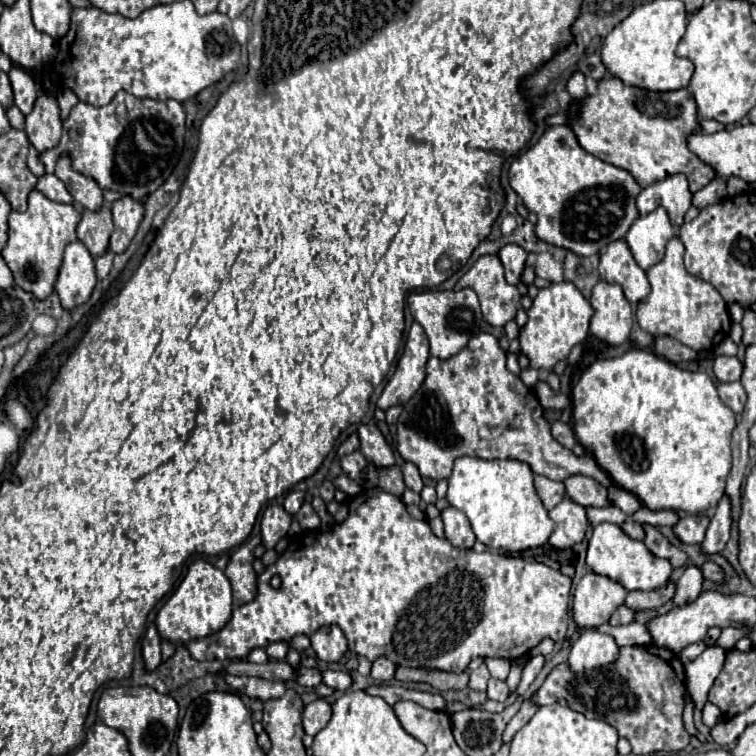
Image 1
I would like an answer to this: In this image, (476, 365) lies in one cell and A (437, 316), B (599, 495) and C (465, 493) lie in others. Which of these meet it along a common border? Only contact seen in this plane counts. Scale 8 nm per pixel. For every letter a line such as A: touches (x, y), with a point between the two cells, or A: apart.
A: touches (460, 350)
B: touches (588, 477)
C: touches (491, 459)

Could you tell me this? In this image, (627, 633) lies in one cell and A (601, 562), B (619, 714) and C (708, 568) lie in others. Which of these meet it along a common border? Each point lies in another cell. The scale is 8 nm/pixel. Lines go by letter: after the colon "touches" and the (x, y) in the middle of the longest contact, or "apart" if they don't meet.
A: apart
B: touches (636, 645)
C: apart

